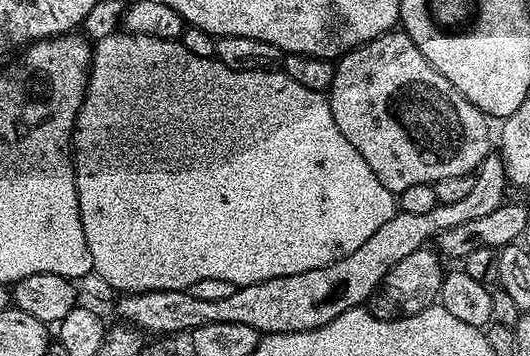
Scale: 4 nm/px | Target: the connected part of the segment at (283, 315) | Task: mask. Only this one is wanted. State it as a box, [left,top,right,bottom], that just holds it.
[117,154,510,334]

